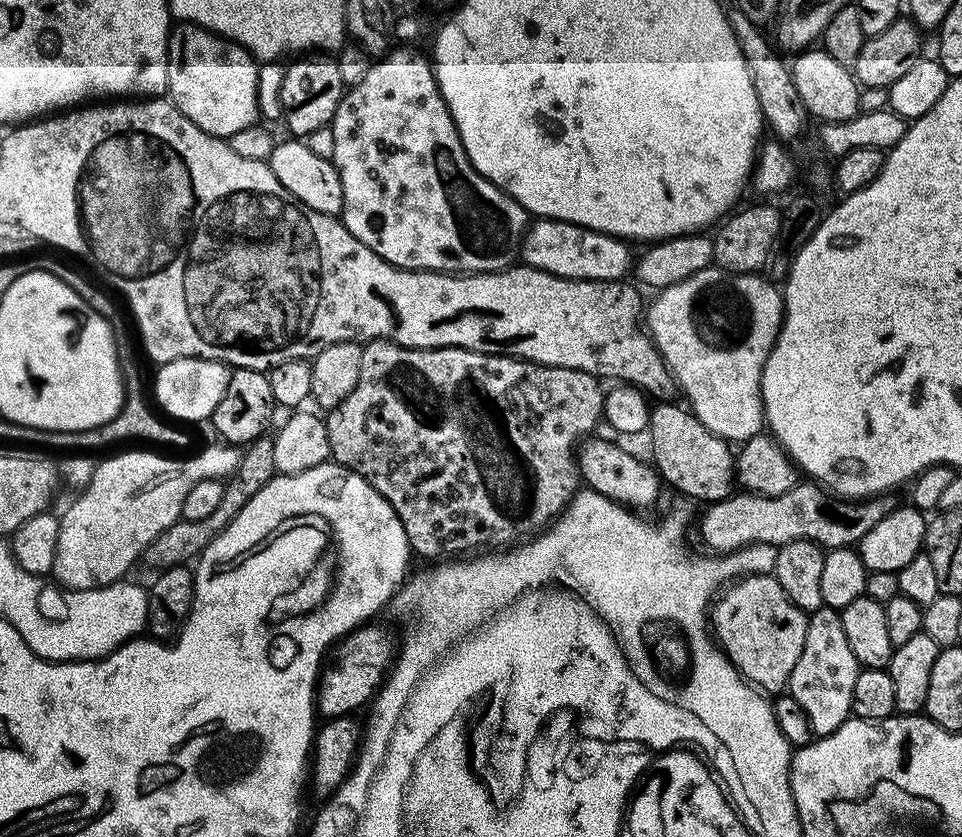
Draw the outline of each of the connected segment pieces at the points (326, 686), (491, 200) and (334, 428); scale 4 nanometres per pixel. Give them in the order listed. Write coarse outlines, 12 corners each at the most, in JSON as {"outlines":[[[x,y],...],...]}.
{"outlines":[[[353,628],[323,665],[314,704],[348,718],[394,660],[380,628]],[[482,174],[449,274],[513,267],[530,213]],[[364,379],[324,420],[331,459],[371,480],[416,480],[400,456],[372,416]]]}

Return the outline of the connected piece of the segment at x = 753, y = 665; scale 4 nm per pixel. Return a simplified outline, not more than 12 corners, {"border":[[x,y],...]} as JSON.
{"border":[[772,574],[710,612],[726,659],[768,694],[806,652],[806,613]]}

